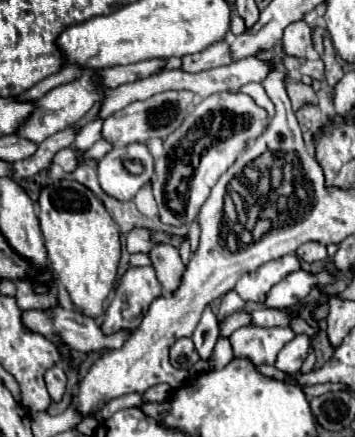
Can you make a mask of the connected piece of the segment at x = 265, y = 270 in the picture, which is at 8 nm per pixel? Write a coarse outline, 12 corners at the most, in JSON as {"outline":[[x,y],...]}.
{"outline":[[295,255],[267,261],[243,275],[235,291],[263,303],[267,291],[299,267]]}

